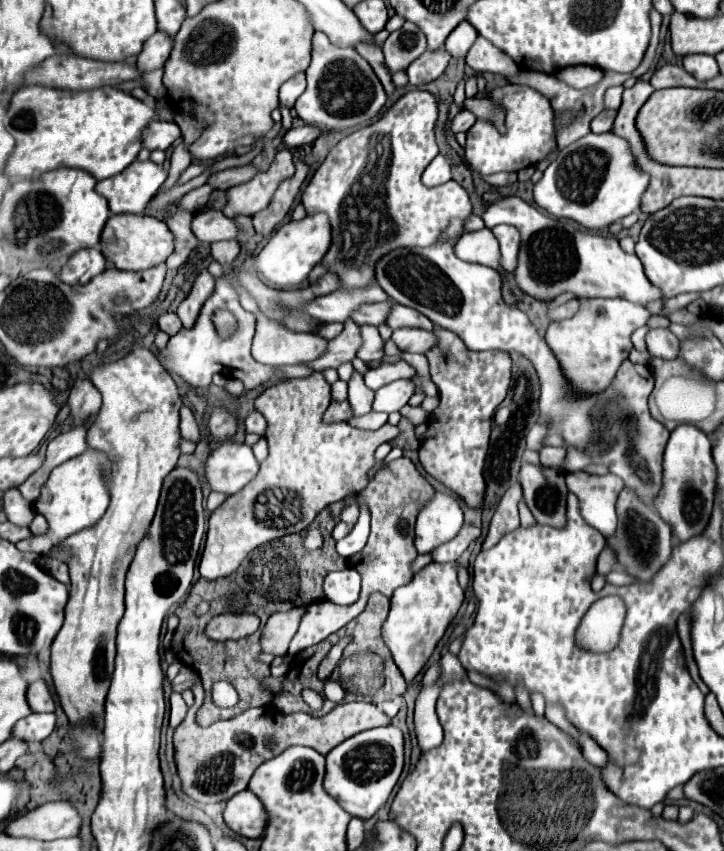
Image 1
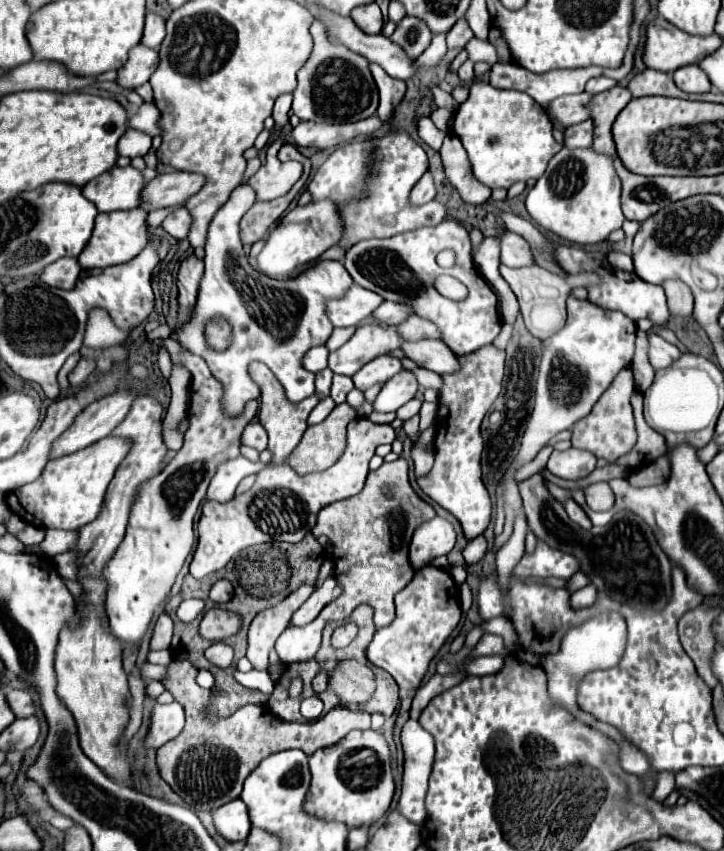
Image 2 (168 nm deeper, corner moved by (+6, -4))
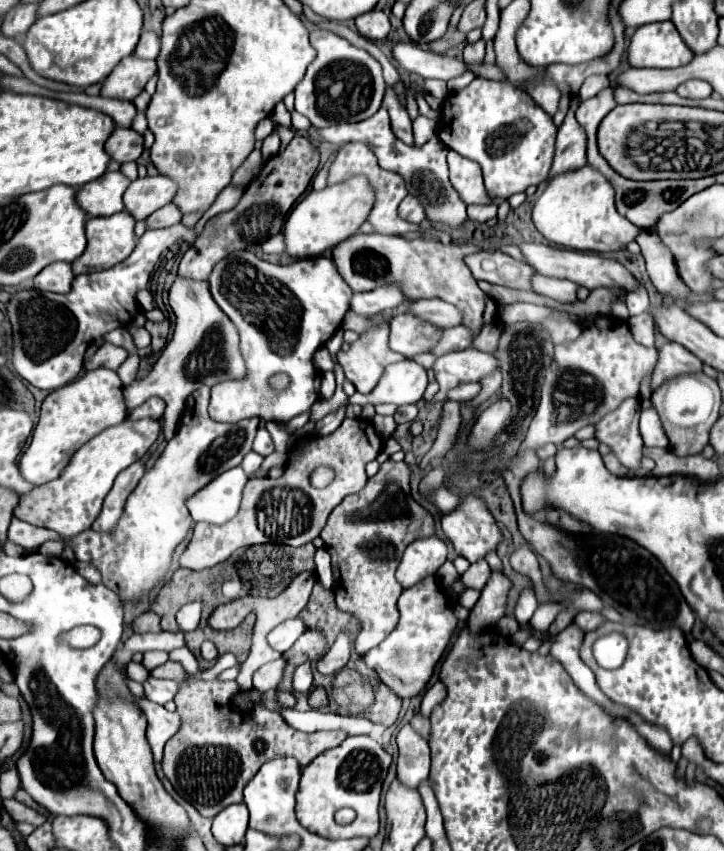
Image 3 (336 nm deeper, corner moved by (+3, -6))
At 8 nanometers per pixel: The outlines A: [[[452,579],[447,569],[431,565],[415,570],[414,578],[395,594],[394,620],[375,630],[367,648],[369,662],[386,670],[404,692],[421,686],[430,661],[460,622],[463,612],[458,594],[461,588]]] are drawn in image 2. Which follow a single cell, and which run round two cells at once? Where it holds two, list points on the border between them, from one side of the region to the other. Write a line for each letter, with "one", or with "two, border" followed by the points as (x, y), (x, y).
A: one

